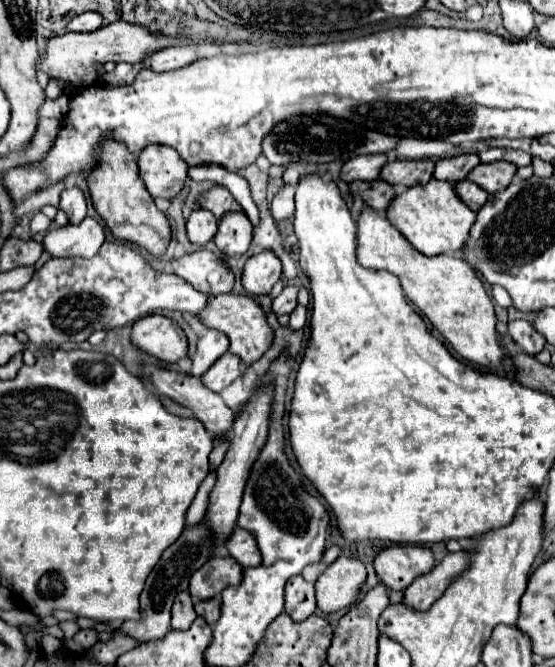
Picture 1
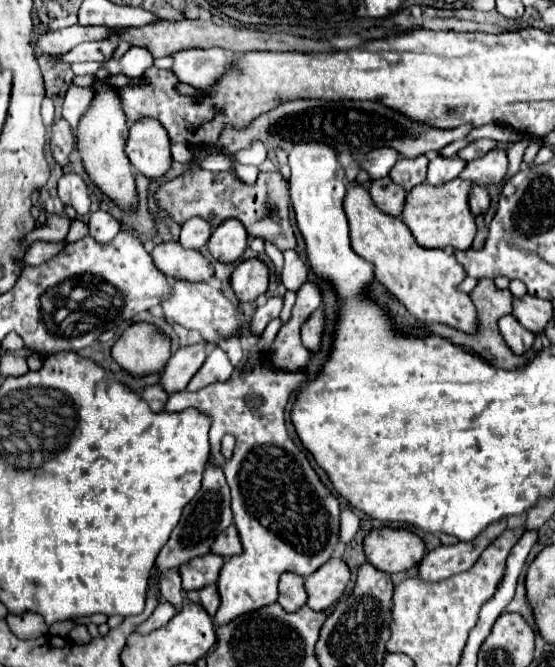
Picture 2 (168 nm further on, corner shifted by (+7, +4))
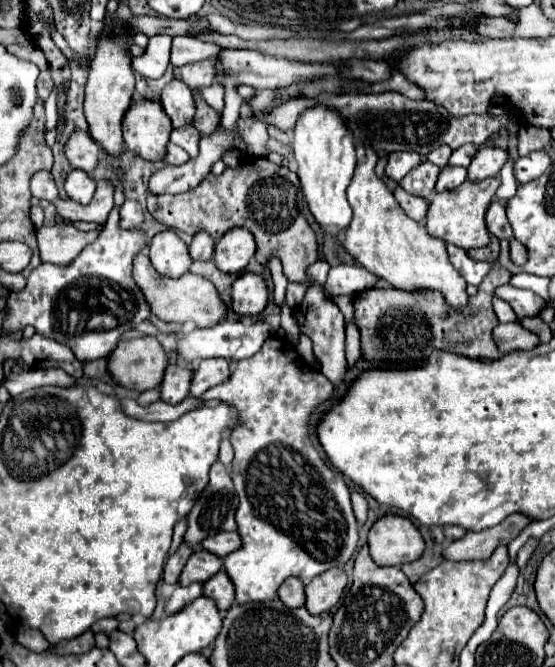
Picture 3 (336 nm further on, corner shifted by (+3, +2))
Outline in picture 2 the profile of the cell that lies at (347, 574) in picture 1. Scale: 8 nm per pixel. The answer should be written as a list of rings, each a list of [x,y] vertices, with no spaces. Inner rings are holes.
[[[332,558],[316,572],[306,576],[304,586],[308,592],[308,606],[314,610],[330,608],[346,590],[350,582],[350,570],[344,560]]]

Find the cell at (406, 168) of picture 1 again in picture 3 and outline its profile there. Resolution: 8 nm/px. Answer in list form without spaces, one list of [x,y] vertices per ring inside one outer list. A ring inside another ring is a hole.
[[[422,162],[420,166],[412,168],[412,170],[400,180],[400,186],[402,186],[408,194],[414,194],[414,196],[432,200],[432,198],[436,196],[434,184],[436,184],[438,174],[440,174],[440,168],[438,168],[438,166],[434,166],[434,164],[430,164],[430,162]]]

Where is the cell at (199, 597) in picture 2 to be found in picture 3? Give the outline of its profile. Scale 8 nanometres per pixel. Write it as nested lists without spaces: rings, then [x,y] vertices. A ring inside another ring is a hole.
[[[220,570],[216,576],[212,576],[206,584],[204,584],[204,594],[210,596],[218,610],[224,614],[232,604],[234,604],[234,586],[232,586],[232,580],[228,578],[226,570]]]

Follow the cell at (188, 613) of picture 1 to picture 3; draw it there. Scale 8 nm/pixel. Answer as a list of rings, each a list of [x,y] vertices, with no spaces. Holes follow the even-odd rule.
[[[182,542],[182,544],[178,546],[178,550],[168,556],[166,566],[164,566],[164,582],[168,582],[168,584],[178,584],[180,572],[182,572],[182,568],[186,566],[186,560],[190,558],[192,552],[194,552],[194,548],[190,548],[186,542]]]

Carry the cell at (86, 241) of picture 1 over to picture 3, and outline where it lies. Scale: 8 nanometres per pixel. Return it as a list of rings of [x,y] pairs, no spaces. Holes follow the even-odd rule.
[[[126,200],[120,208],[120,226],[126,230],[136,230],[144,222],[144,208],[136,200]]]

